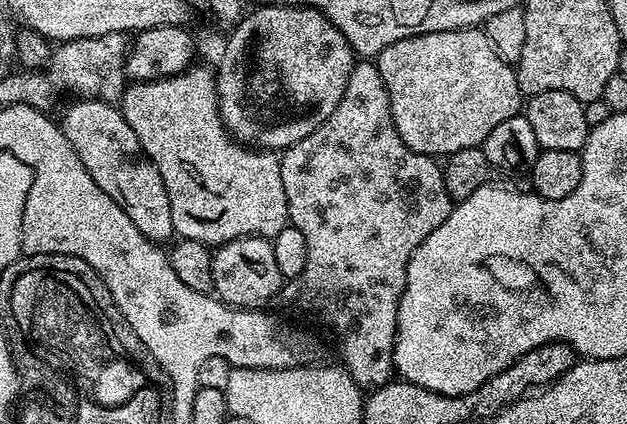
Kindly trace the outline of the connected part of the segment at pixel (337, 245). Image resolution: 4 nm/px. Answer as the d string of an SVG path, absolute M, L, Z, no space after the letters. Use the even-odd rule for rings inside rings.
M357 62L351 70L351 78L347 78L347 90L343 90L343 98L339 98L339 106L331 110L331 118L323 122L307 138L295 142L291 147L280 153L281 173L283 174L283 190L287 194L289 207L289 224L297 228L307 241L307 266L303 274L295 281L297 287L297 300L309 312L314 312L327 327L333 328L333 336L337 339L337 348L341 351L340 363L343 365L350 378L362 390L372 390L380 385L390 383L394 375L393 367L393 339L397 337L397 315L399 302L407 282L407 266L411 254L435 230L447 222L447 214L451 214L455 201L447 194L447 186L443 182L443 168L434 157L424 156L411 150L399 138L399 130L395 130L393 115L389 109L389 95L383 86L383 78L379 74L376 63Z

